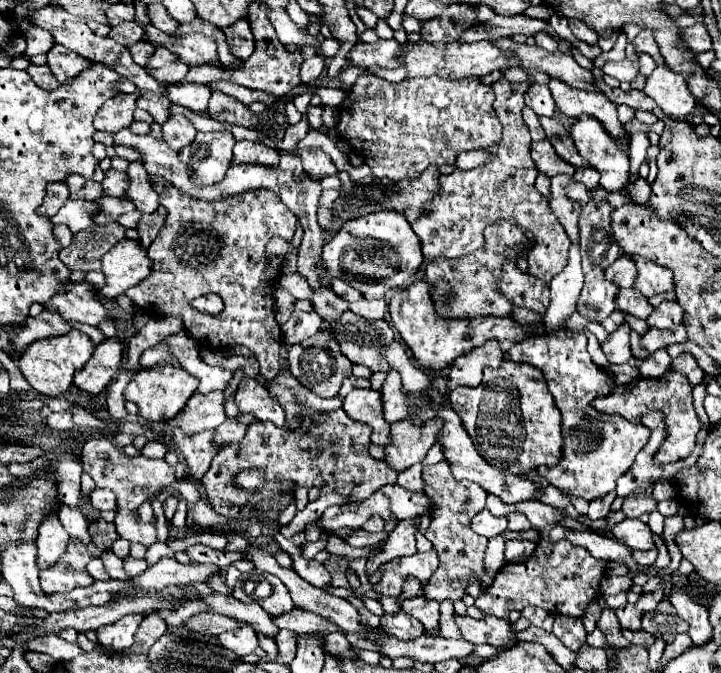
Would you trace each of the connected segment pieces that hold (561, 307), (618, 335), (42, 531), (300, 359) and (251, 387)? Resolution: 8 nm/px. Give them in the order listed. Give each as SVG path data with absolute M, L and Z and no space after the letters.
M580 245L570 247L568 265L550 281L550 305L544 315L546 331L558 331L564 327L566 317L576 311L578 293L582 289L582 269L580 269Z
M622 323L618 327L618 331L614 331L606 343L602 343L602 351L606 353L608 361L612 365L622 365L628 363L628 359L632 357L630 353L630 325Z
M48 515L48 519L44 519L40 523L38 539L36 539L36 545L38 545L38 557L36 557L38 569L40 571L44 571L46 567L50 569L50 565L54 565L64 555L64 549L66 549L68 541L70 541L70 535L64 531L58 517Z
M320 329L310 339L304 339L302 343L290 345L288 359L290 359L292 375L302 385L306 385L310 391L314 391L318 397L336 397L342 381L352 375L352 361L340 351L340 345L334 337L334 331L330 331L330 329Z
M244 377L234 401L242 413L250 413L260 421L272 421L278 427L282 427L286 421L284 407L258 379Z

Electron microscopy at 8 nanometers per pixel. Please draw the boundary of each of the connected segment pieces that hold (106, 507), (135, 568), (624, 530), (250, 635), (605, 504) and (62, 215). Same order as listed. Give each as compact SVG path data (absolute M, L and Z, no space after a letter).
M94 489L92 491L92 495L90 495L90 501L94 503L94 507L98 509L98 511L114 511L114 513L118 513L118 505L116 505L116 499L114 499L114 495L108 491L108 489Z
M126 557L126 567L124 567L124 571L126 571L128 577L136 577L138 573L142 573L142 571L146 571L146 569L148 569L148 563L146 563L144 559Z
M624 519L622 523L618 523L612 529L612 537L616 541L622 541L624 545L628 545L630 549L648 551L648 549L656 547L652 529L646 523L642 523L640 519Z
M242 627L234 633L222 633L218 641L222 647L234 651L236 655L250 655L258 647L258 635L250 627Z
M608 493L604 497L592 499L590 501L590 509L588 509L588 517L590 519L604 519L604 517L608 517L612 501L614 501L614 493Z
M78 199L78 201L68 201L50 221L54 225L64 223L70 227L72 233L78 233L78 231L82 231L94 223L96 213L100 213L100 205L96 201Z

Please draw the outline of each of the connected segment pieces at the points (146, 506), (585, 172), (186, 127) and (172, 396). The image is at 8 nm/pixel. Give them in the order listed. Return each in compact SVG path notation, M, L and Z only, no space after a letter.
M146 501L146 503L142 503L142 505L138 507L138 515L136 515L136 519L138 519L140 523L156 525L156 515L154 515L154 511L152 511L152 507L150 507L150 503L148 503L148 501Z
M586 167L586 169L578 169L574 173L574 179L576 181L582 181L588 189L594 189L598 185L598 179L600 179L600 173L594 171L594 167Z
M172 115L170 121L166 121L162 125L164 131L164 141L174 149L180 151L182 147L190 145L190 141L194 141L196 137L196 127L184 117L184 115Z
M156 365L150 369L142 369L134 375L134 379L130 381L130 385L124 391L124 397L128 401L134 401L140 409L140 415L150 421L150 423L166 423L170 419L174 419L188 403L188 399L192 397L192 393L198 389L198 381L194 377L190 377L190 373L186 373L182 367L174 367L174 365Z

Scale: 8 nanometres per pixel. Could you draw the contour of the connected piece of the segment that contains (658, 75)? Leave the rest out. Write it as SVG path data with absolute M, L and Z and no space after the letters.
M656 67L652 71L644 93L650 95L670 117L686 117L696 107L696 99L688 89L686 79L668 67Z

